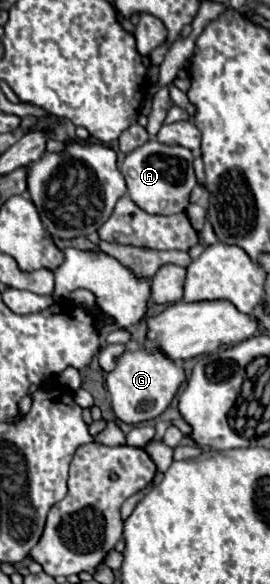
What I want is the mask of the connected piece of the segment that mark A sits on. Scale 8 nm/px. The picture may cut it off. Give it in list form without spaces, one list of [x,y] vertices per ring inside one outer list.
[[[149,140],[127,154],[121,172],[127,180],[127,196],[149,214],[177,214],[189,206],[189,194],[195,188],[193,154],[183,146],[167,146]]]

